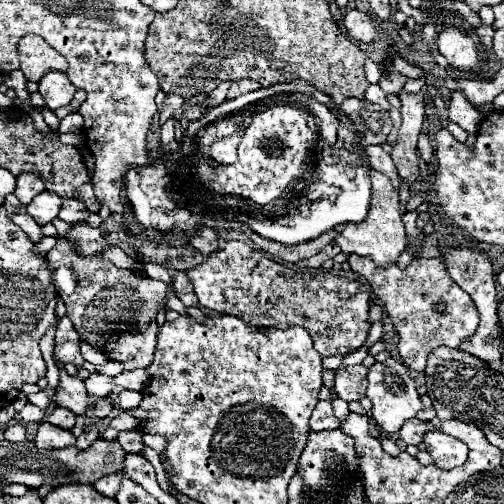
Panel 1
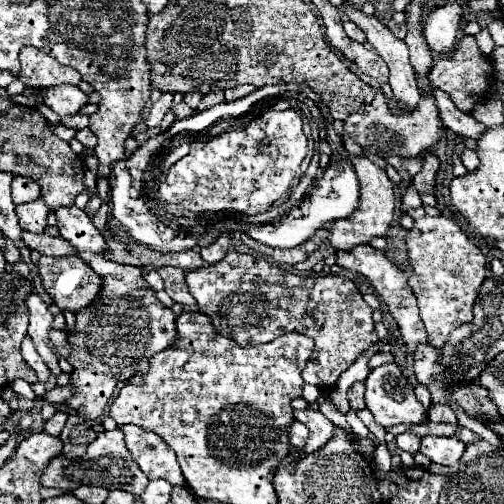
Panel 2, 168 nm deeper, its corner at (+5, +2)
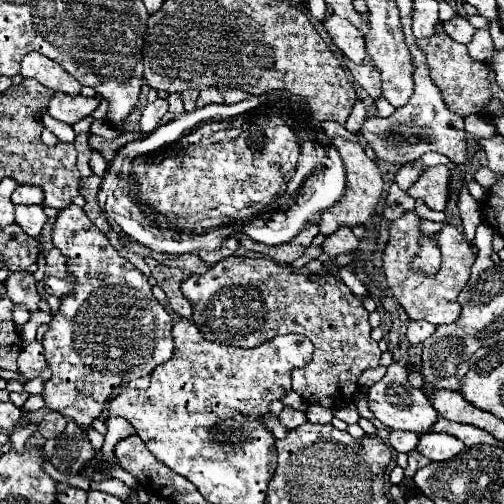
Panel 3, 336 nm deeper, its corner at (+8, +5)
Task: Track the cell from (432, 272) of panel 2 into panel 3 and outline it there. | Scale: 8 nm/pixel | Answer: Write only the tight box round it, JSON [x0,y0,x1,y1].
[384,213,476,325]

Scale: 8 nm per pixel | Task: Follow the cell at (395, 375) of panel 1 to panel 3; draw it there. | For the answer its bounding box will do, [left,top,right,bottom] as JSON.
[368,363,438,433]

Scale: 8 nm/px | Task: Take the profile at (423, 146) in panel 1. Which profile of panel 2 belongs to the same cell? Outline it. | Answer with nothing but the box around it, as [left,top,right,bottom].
[413,154,439,206]

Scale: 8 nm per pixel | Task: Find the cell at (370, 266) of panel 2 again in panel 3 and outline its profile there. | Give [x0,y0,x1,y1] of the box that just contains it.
[322,227,358,257]

